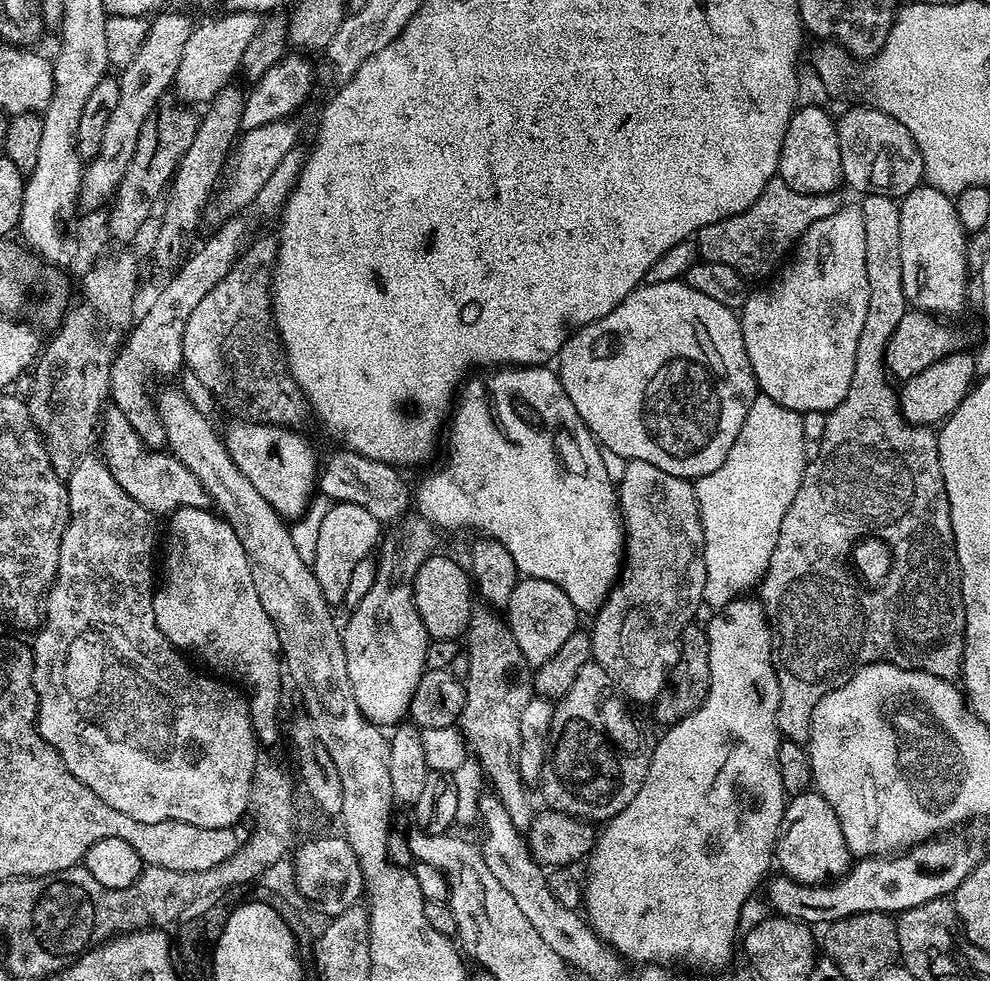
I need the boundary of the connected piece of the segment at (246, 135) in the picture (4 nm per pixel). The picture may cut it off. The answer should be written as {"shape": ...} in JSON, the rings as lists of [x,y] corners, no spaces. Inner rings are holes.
{"shape":[[[292,118],[270,122],[269,125],[245,131],[239,137],[230,156],[230,167],[226,172],[228,185],[220,196],[220,204],[225,208],[225,213],[236,214],[247,209],[258,194],[258,190],[262,190],[262,185],[270,179],[270,174],[274,174],[278,162],[282,162],[282,158],[286,158],[289,150],[301,143],[300,128],[295,122],[296,120]]]}

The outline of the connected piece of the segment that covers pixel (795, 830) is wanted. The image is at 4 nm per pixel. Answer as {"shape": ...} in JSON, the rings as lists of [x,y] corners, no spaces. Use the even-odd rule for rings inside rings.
{"shape":[[[815,790],[800,792],[784,806],[780,834],[776,837],[775,863],[779,871],[799,884],[826,884],[840,879],[850,867],[850,853],[846,838],[842,838],[842,826],[838,826],[838,814]]]}

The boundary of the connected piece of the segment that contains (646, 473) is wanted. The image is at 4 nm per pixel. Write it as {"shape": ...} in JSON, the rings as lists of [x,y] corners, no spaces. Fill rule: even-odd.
{"shape":[[[629,460],[624,465],[624,473],[618,482],[618,507],[620,518],[624,526],[624,563],[620,570],[620,575],[613,586],[608,591],[608,599],[597,612],[594,613],[596,620],[590,627],[592,638],[592,660],[602,666],[615,680],[617,689],[629,701],[637,700],[640,704],[651,705],[660,697],[669,679],[670,673],[680,661],[680,635],[688,624],[697,619],[696,611],[704,604],[704,587],[706,586],[706,562],[704,561],[704,535],[702,534],[702,522],[700,521],[700,511],[696,501],[696,489],[693,481],[684,480],[674,474],[666,474],[666,470],[658,470],[658,466],[650,466],[650,462],[641,460]]]}

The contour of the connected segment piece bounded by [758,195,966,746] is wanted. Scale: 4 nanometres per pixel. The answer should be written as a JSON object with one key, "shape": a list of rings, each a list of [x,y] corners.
{"shape":[[[865,195],[862,202],[859,201],[858,207],[860,213],[862,214],[862,222],[866,226],[866,282],[870,282],[870,306],[866,310],[866,326],[862,326],[862,338],[858,338],[858,354],[856,355],[856,361],[854,362],[854,378],[850,378],[850,390],[846,390],[846,398],[842,398],[842,402],[838,402],[838,406],[832,409],[831,412],[827,413],[826,419],[828,420],[824,424],[824,433],[820,436],[820,449],[816,452],[816,457],[809,459],[807,461],[806,467],[804,469],[804,477],[802,478],[802,486],[798,486],[798,494],[794,494],[794,502],[790,502],[790,510],[786,510],[786,518],[782,518],[782,530],[778,534],[778,542],[774,546],[774,554],[770,554],[770,562],[768,563],[768,568],[763,574],[763,577],[758,585],[758,599],[761,604],[764,605],[764,613],[768,619],[768,629],[772,632],[772,665],[776,668],[776,673],[778,674],[778,690],[780,691],[780,697],[778,698],[778,714],[776,715],[776,721],[778,722],[778,730],[780,731],[781,737],[785,741],[793,740],[794,743],[800,744],[800,746],[807,745],[808,735],[812,729],[812,715],[814,714],[814,706],[818,706],[818,702],[827,694],[830,690],[834,690],[838,686],[842,686],[845,682],[852,677],[853,672],[858,668],[864,668],[867,664],[878,664],[880,661],[880,594],[868,594],[860,588],[860,584],[856,584],[850,576],[926,576],[928,580],[928,590],[930,590],[930,608],[924,608],[924,620],[920,622],[920,626],[914,628],[914,632],[910,634],[924,634],[924,636],[916,636],[916,640],[924,640],[924,652],[918,650],[918,660],[920,660],[920,654],[924,654],[922,662],[924,662],[922,669],[928,674],[934,674],[938,678],[943,680],[955,681],[957,677],[960,676],[960,667],[964,661],[964,631],[966,630],[966,614],[964,613],[964,599],[962,598],[962,590],[960,589],[960,567],[958,566],[958,558],[956,557],[956,543],[954,542],[954,530],[952,529],[952,523],[950,522],[950,502],[946,498],[946,482],[942,482],[942,466],[938,462],[938,442],[936,441],[936,432],[933,431],[931,427],[922,424],[910,424],[905,420],[904,415],[900,412],[900,398],[897,389],[894,387],[893,381],[890,379],[888,374],[888,369],[884,366],[884,355],[886,354],[886,346],[890,342],[890,334],[894,334],[894,329],[898,326],[898,322],[902,318],[902,314],[909,311],[910,305],[908,299],[904,297],[904,291],[902,290],[902,238],[900,237],[900,206],[899,203],[893,197],[890,196],[869,196]]]}

